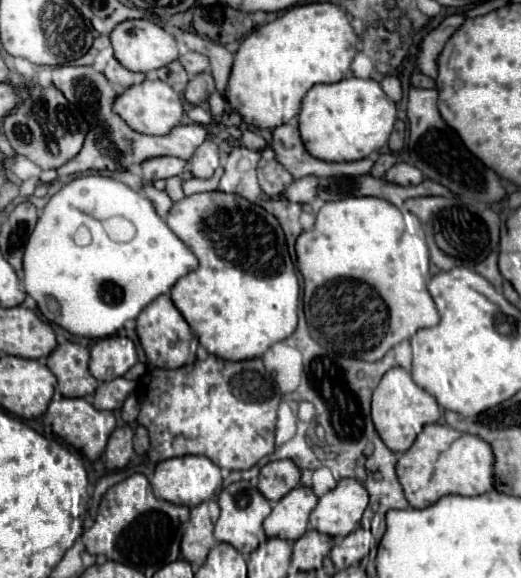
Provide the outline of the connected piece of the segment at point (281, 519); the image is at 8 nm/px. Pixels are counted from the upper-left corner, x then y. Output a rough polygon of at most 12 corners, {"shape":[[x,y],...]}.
{"shape":[[298,485],[264,521],[268,537],[296,541],[306,533],[318,497]]}

